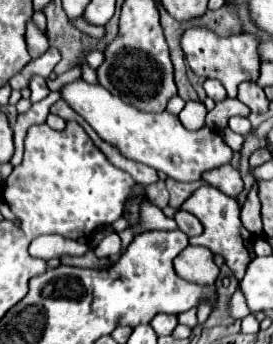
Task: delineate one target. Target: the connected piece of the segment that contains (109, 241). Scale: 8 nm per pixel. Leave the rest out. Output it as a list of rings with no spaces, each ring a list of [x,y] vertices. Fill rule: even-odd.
[[[117,232],[105,236],[105,238],[99,242],[99,246],[95,248],[95,254],[97,254],[99,258],[111,258],[111,256],[115,256],[115,254],[119,254],[119,252],[121,252],[121,238],[117,236]]]

